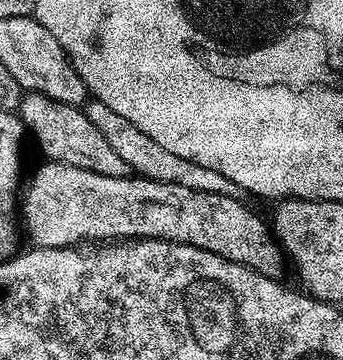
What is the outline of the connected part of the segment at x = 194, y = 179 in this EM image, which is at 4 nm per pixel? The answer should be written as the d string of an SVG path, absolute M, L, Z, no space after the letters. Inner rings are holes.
M90 100L85 103L84 109L88 120L96 124L96 129L102 133L104 140L108 140L108 145L120 155L120 160L124 160L127 171L133 172L137 177L160 180L164 184L181 184L183 188L196 188L200 192L216 192L233 198L239 197L238 186L232 184L228 176L220 176L220 172L212 172L212 168L200 168L200 164L192 164L192 160L184 160L184 156L168 152L168 148L156 144L152 136L144 136L144 132L140 132L140 128L136 128L132 120L124 120L124 116L112 112L108 104Z

